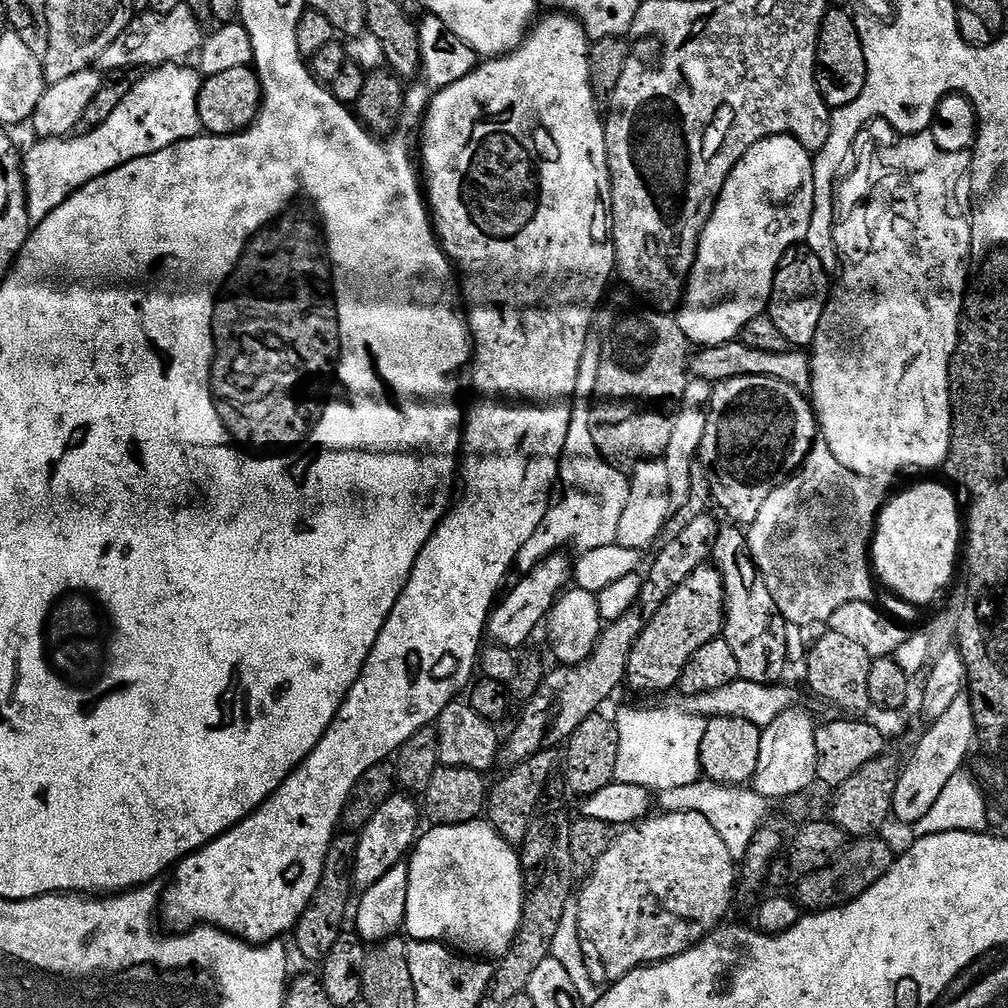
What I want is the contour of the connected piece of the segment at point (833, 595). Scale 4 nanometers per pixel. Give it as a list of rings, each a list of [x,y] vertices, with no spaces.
[[[817,442],[812,445],[812,451],[808,457],[804,459],[804,465],[797,470],[796,473],[787,480],[782,486],[778,486],[778,490],[774,490],[774,494],[770,494],[770,498],[766,498],[766,503],[762,505],[762,510],[758,510],[758,518],[754,518],[754,522],[747,525],[746,535],[748,538],[748,549],[752,551],[752,557],[756,563],[756,571],[762,581],[763,587],[770,590],[770,594],[774,598],[776,608],[784,615],[789,625],[796,624],[820,624],[828,622],[831,615],[836,610],[841,609],[850,602],[868,602],[875,601],[877,585],[874,583],[874,572],[870,567],[870,549],[872,546],[872,538],[876,531],[876,526],[880,518],[880,509],[886,503],[886,495],[879,488],[877,481],[871,476],[859,476],[854,474],[854,470],[848,470],[846,466],[842,466],[842,462],[838,462],[838,458],[834,456],[830,446],[825,442]]]

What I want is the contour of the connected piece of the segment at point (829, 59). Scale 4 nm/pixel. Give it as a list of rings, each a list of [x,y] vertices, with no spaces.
[[[829,7],[820,27],[820,45],[816,51],[816,81],[829,108],[835,110],[850,106],[862,94],[867,80],[867,62],[863,46],[855,15],[844,8]]]

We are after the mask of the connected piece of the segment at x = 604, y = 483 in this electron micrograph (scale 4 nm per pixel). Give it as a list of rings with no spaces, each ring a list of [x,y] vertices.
[[[577,403],[572,409],[572,421],[570,430],[566,434],[566,446],[564,454],[560,457],[559,483],[564,484],[564,497],[560,500],[560,505],[553,507],[545,516],[540,528],[534,530],[534,534],[526,542],[526,546],[520,548],[520,553],[516,556],[515,567],[521,568],[524,574],[529,574],[542,563],[548,556],[559,553],[567,549],[567,544],[573,544],[580,552],[589,552],[598,546],[610,546],[617,543],[618,526],[622,520],[623,511],[626,510],[627,500],[630,498],[629,477],[623,476],[619,472],[615,463],[604,459],[604,455],[598,450],[594,442],[592,433],[592,408],[589,405]]]

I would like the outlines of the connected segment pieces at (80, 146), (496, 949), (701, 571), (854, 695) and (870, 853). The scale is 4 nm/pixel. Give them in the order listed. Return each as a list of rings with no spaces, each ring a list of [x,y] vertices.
[[[184,62],[161,64],[145,71],[140,81],[122,98],[122,103],[102,126],[93,128],[91,132],[80,132],[59,137],[55,140],[37,139],[36,145],[22,156],[24,169],[24,187],[28,189],[28,217],[33,225],[40,224],[50,213],[58,210],[66,198],[70,198],[82,186],[94,182],[102,174],[130,162],[134,158],[142,158],[146,154],[154,154],[158,150],[166,150],[183,140],[189,140],[204,132],[202,118],[198,114],[198,98],[202,77],[195,67],[187,68]]]
[[[483,819],[471,820],[469,824],[432,826],[426,832],[417,839],[410,856],[409,900],[403,931],[413,941],[450,942],[453,949],[476,958],[507,956],[524,920],[526,873],[521,853],[517,849],[515,852],[515,847]]]
[[[705,566],[694,570],[678,590],[666,598],[662,610],[646,626],[630,656],[627,683],[637,684],[648,692],[668,692],[680,683],[680,675],[690,662],[694,650],[706,646],[706,642],[717,639],[724,631],[726,601],[724,598],[724,576],[719,568]]]
[[[831,630],[825,633],[825,636],[817,638],[816,645],[808,656],[808,684],[822,699],[829,700],[836,707],[841,708],[844,711],[841,713],[864,714],[860,712],[866,711],[872,704],[874,659],[859,645],[859,642]]]
[[[860,838],[849,843],[844,851],[825,868],[819,868],[814,874],[802,878],[795,885],[794,896],[801,909],[809,913],[825,912],[831,908],[840,908],[858,899],[870,886],[874,886],[891,870],[894,863],[892,848],[880,838]]]

